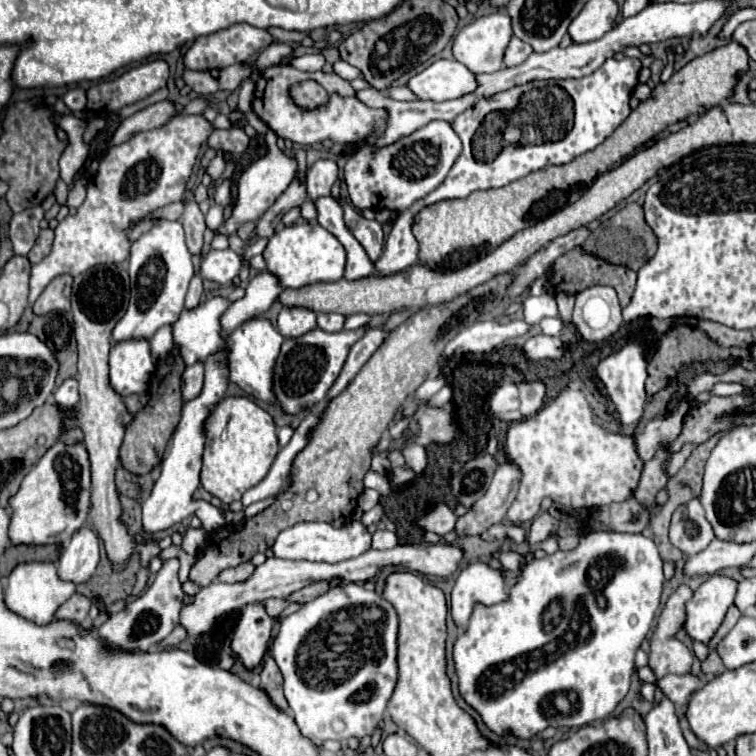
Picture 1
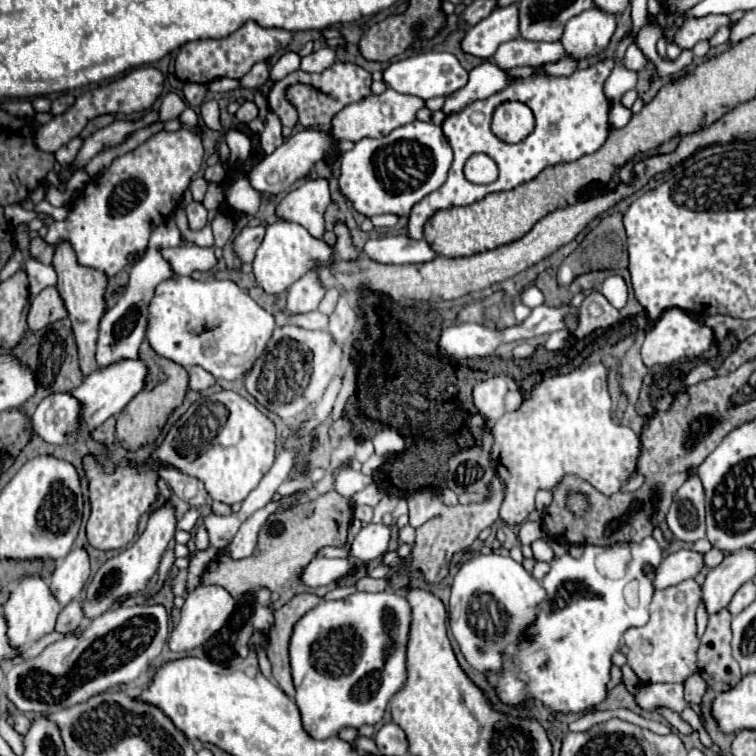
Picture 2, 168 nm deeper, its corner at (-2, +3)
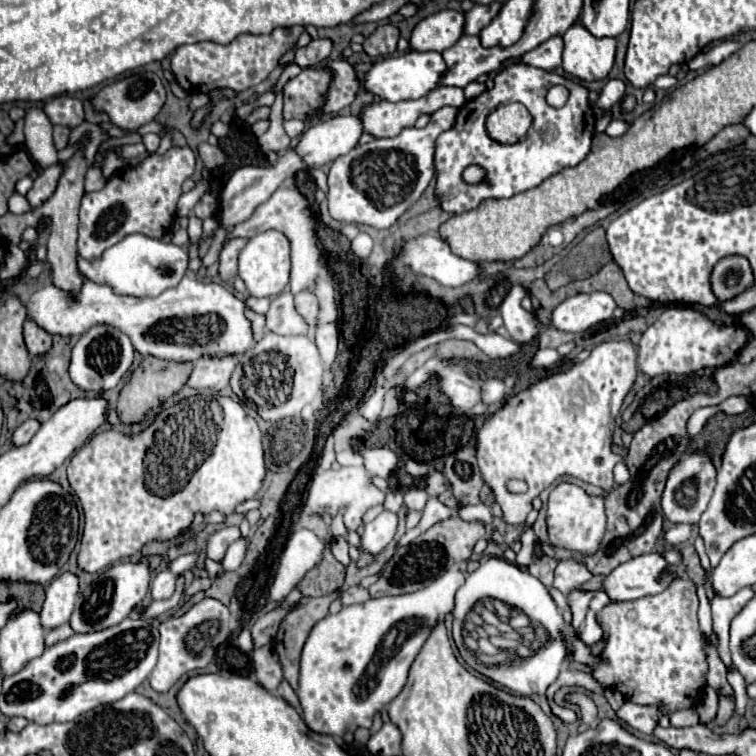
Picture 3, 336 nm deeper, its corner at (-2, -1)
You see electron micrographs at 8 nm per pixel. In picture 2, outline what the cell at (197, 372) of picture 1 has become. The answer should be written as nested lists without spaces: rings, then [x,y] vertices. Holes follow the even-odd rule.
[[[191,367],[189,369],[189,387],[193,391],[203,391],[211,385],[215,385],[215,379],[213,379],[213,375],[209,375],[209,371],[205,371],[203,367]]]

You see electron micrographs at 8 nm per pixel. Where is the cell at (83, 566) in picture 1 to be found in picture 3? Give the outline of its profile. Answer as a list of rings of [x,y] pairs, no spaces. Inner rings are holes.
[[[75,573],[57,575],[45,589],[41,625],[45,629],[53,629],[67,623],[71,617],[77,593],[79,593],[79,577]]]

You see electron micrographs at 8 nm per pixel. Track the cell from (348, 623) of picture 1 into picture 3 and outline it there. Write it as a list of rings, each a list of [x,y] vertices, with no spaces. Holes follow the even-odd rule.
[[[447,571],[443,577],[435,579],[429,587],[397,595],[397,597],[379,597],[369,599],[367,603],[347,605],[335,615],[323,617],[311,629],[303,651],[301,651],[301,673],[299,673],[299,703],[303,709],[303,721],[307,727],[321,735],[343,735],[357,727],[371,727],[375,713],[379,713],[387,703],[391,703],[409,675],[409,667],[423,647],[433,623],[437,623],[445,613],[453,609],[453,597],[461,583],[465,581],[463,571]]]

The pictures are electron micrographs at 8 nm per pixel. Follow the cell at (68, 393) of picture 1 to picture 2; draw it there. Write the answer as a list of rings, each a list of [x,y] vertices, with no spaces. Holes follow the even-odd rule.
[[[55,393],[45,397],[31,415],[31,431],[47,443],[67,445],[67,433],[75,431],[79,403],[71,393]]]

